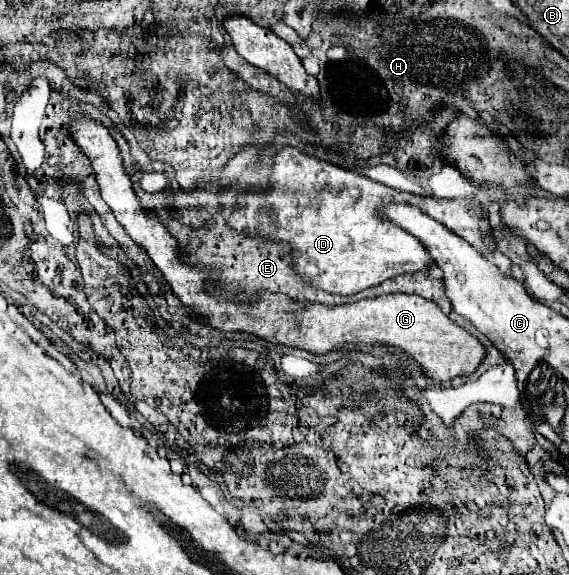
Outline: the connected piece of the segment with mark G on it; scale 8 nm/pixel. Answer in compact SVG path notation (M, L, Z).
M80 115L72 123L72 141L82 149L82 153L90 159L96 183L100 187L102 199L108 203L112 213L124 231L148 253L152 263L158 267L162 277L168 281L172 293L180 299L184 307L188 307L200 321L220 331L242 331L252 333L270 343L280 343L286 347L296 347L310 351L314 355L326 355L330 351L338 351L348 343L354 345L392 345L406 353L410 359L418 363L422 373L436 383L450 381L454 377L472 375L482 363L486 351L484 345L452 323L434 301L426 301L422 297L390 293L374 299L362 299L346 305L322 305L322 303L300 303L290 299L284 293L272 291L256 291L252 301L240 301L238 295L226 299L220 283L220 269L210 269L206 265L190 265L182 261L182 251L178 239L174 239L160 219L156 211L148 211L140 205L130 181L130 173L122 163L120 149L110 135L110 131L90 117Z

